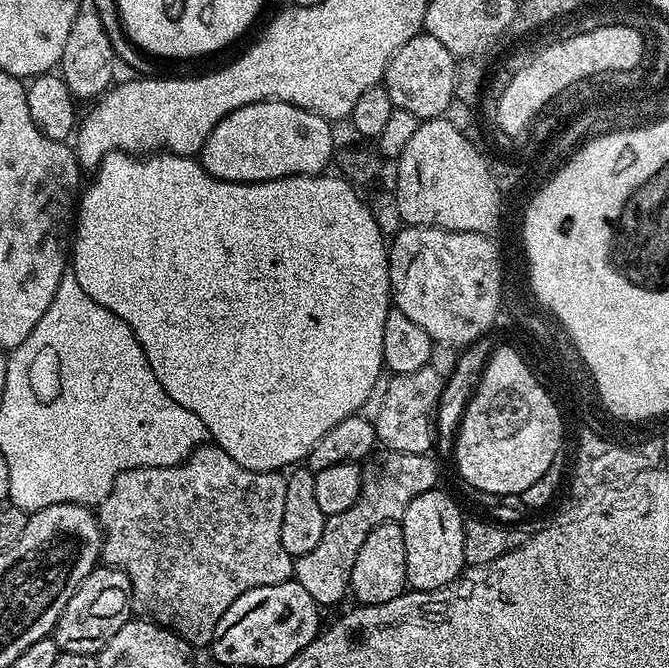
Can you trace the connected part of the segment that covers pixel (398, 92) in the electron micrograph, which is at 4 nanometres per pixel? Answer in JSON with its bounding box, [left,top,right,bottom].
[382,31,458,120]

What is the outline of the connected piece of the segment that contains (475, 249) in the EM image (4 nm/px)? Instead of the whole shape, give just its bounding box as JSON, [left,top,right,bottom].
[388,226,500,346]

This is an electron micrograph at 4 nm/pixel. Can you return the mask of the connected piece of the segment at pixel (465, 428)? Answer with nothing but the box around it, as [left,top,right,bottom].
[454,344,564,496]

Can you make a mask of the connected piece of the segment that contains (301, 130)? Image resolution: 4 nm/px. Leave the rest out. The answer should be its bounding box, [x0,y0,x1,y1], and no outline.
[198,100,334,184]

